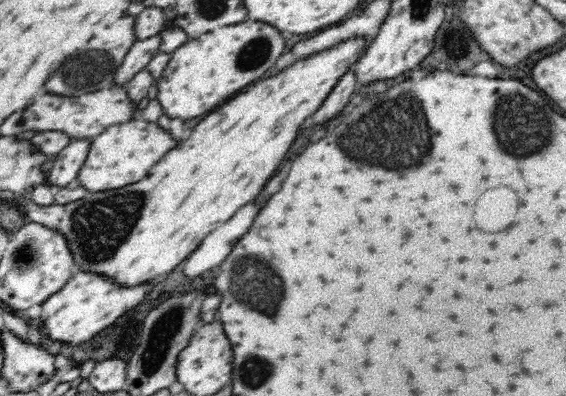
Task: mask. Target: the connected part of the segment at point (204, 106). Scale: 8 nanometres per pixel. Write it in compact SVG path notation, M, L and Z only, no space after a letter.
M245 19L242 23L218 27L199 37L190 38L171 53L171 59L169 59L165 71L159 79L155 80L158 87L156 98L162 106L163 113L173 119L176 117L183 120L204 117L215 111L215 107L220 106L223 101L230 100L241 89L245 89L247 85L251 85L253 81L263 77L277 63L277 59L279 59L279 55L283 55L283 51L285 51L285 39L269 23Z

